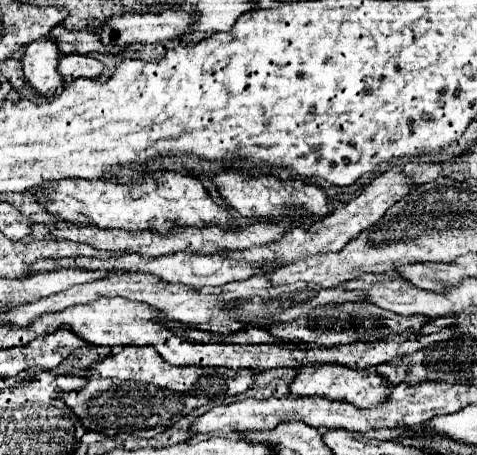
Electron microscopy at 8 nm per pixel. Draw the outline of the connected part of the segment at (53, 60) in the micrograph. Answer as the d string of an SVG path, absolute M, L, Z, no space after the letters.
M51 36L25 46L23 76L41 96L51 96L57 92L57 88L65 84L63 76L57 70L59 58L59 46L57 42L53 42Z

